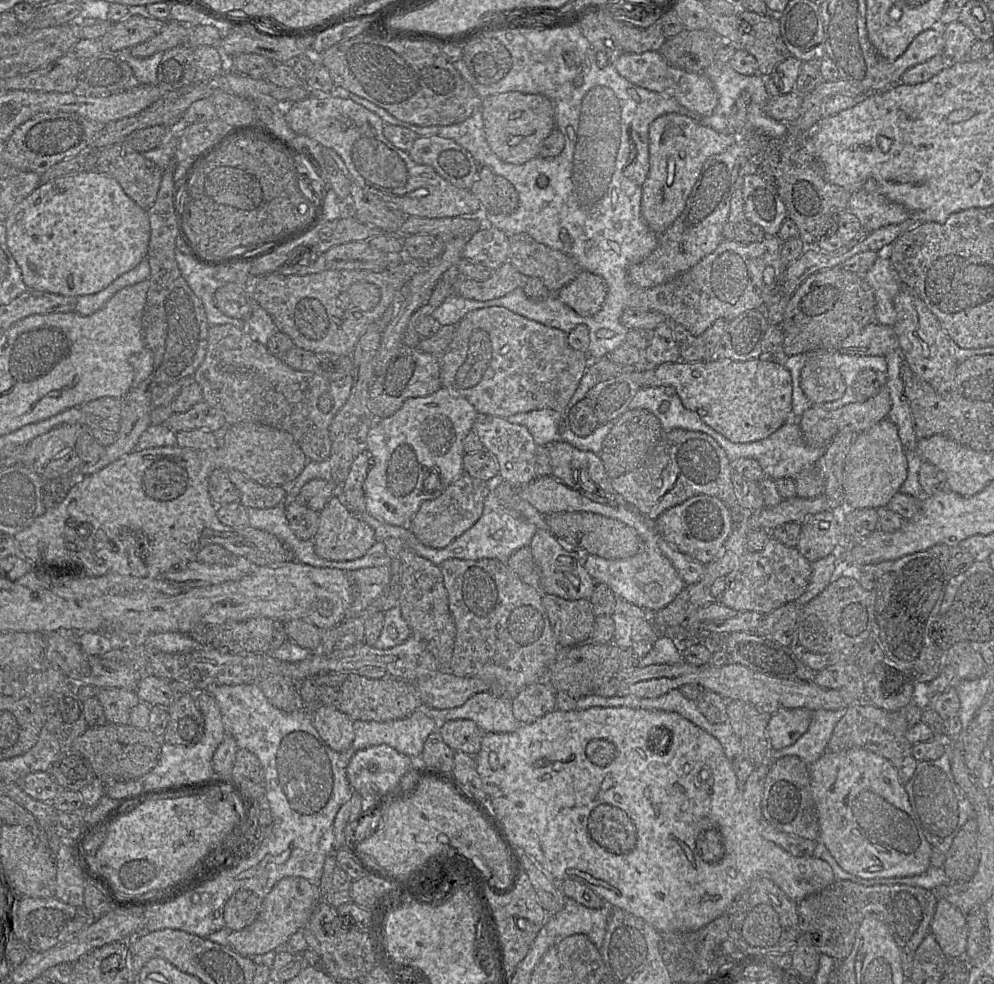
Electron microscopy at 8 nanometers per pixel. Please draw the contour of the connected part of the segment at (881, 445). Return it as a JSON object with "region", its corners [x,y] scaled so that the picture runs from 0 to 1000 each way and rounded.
{"region":[[[891,425],[862,441],[855,453],[847,481],[849,516],[890,515],[911,485],[911,456],[906,450],[901,432]]]}

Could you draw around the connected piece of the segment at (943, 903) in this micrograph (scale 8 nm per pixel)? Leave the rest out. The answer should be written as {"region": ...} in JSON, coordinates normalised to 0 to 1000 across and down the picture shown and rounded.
{"region":[[[951,914],[943,916],[935,947],[954,975],[971,972],[974,954],[971,931]]]}

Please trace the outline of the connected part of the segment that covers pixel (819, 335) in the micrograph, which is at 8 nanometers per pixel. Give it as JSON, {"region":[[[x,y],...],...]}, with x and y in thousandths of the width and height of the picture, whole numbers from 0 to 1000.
{"region":[[[839,270],[812,282],[796,300],[789,318],[789,349],[787,357],[792,362],[808,360],[821,355],[842,356],[853,341],[864,338],[870,331],[881,328],[880,298],[871,287],[869,278],[862,278]]]}

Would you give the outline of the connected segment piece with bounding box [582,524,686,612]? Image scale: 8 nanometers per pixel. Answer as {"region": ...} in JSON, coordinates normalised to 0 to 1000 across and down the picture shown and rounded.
{"region":[[[634,533],[632,535],[639,538],[645,548],[645,561],[628,568],[609,568],[586,562],[586,574],[600,592],[610,595],[621,609],[629,610],[650,622],[659,622],[674,614],[690,595],[656,548],[651,549],[644,539]]]}

